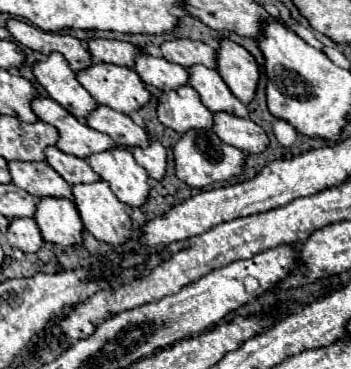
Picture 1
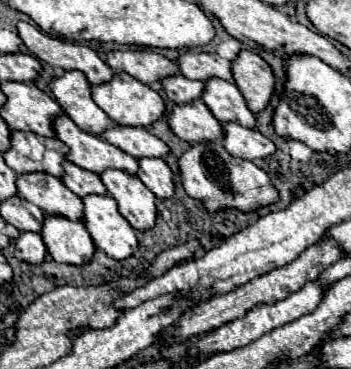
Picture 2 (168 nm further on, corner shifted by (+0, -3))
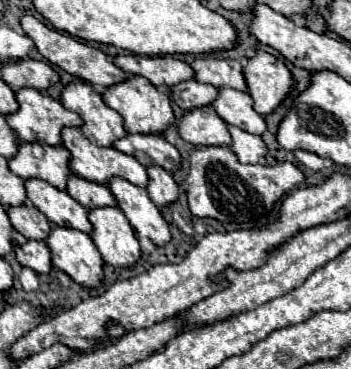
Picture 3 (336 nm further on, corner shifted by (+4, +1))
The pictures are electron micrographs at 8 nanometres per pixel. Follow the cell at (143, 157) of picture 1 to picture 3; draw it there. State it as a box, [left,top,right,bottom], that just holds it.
[147,166,179,208]

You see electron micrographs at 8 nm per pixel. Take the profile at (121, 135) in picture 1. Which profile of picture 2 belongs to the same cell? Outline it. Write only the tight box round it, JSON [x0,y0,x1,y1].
[101,124,169,158]

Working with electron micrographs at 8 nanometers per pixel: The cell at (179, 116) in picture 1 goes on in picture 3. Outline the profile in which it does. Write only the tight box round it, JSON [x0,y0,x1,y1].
[179,106,231,146]

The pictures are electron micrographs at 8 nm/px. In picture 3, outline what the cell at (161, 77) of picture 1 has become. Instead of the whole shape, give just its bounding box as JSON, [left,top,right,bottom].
[171,80,219,110]

